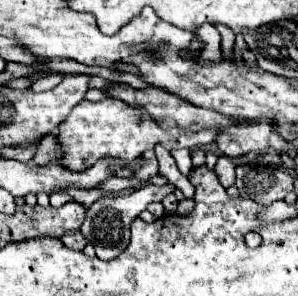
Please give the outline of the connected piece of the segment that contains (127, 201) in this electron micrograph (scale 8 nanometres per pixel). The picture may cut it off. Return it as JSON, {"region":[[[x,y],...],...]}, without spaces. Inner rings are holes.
{"region":[[[168,182],[168,185],[156,186],[152,184],[146,184],[140,189],[136,189],[134,193],[128,193],[128,195],[118,195],[118,197],[102,197],[98,199],[90,209],[88,209],[88,215],[84,219],[84,225],[82,225],[82,235],[92,241],[94,249],[96,249],[96,255],[100,259],[114,259],[114,255],[120,255],[128,241],[130,241],[130,223],[148,207],[148,203],[161,202],[163,198],[174,192],[174,185]]]}

